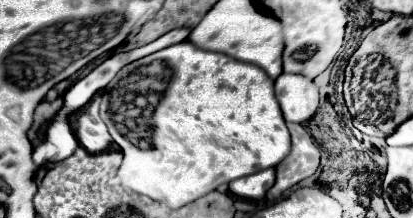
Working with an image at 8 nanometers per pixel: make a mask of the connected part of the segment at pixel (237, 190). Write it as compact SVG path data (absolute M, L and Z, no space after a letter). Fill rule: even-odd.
M273 168L261 170L261 172L255 172L251 176L243 176L243 178L237 178L235 182L231 182L229 192L239 198L247 198L247 200L261 200L261 198L265 198L267 190L273 186L273 180L275 180Z

